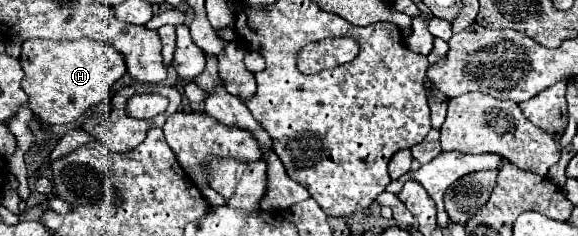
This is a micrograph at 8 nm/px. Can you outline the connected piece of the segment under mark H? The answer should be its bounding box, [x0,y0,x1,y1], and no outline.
[19,40,125,126]

